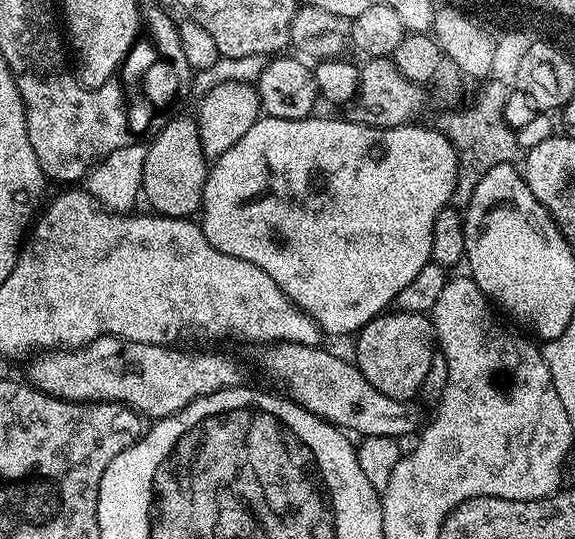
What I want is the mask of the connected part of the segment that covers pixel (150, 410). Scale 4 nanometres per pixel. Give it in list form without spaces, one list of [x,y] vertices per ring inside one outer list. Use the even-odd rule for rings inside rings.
[[[96,337],[89,345],[78,349],[49,349],[47,351],[37,352],[35,356],[27,362],[29,365],[26,381],[33,389],[41,389],[42,392],[49,393],[52,397],[60,397],[64,401],[78,401],[81,403],[90,401],[118,401],[130,406],[132,409],[136,410],[137,413],[148,419],[168,417],[171,413],[182,411],[182,407],[186,407],[191,401],[198,399],[202,395],[214,395],[214,391],[235,389],[243,382],[240,380],[243,379],[244,373],[240,370],[240,365],[234,358],[227,357],[224,353],[187,353],[184,349],[176,348],[180,347],[173,347],[171,344],[151,345],[150,343],[138,343],[137,341],[127,341],[124,337]]]

